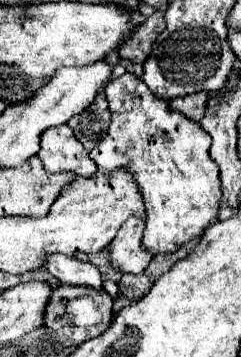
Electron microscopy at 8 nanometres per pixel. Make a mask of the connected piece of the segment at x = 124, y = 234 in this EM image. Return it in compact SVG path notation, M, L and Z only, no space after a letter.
M128 217L110 243L110 259L114 267L124 273L142 273L152 261L152 253L142 245L142 231L146 221L140 217Z

